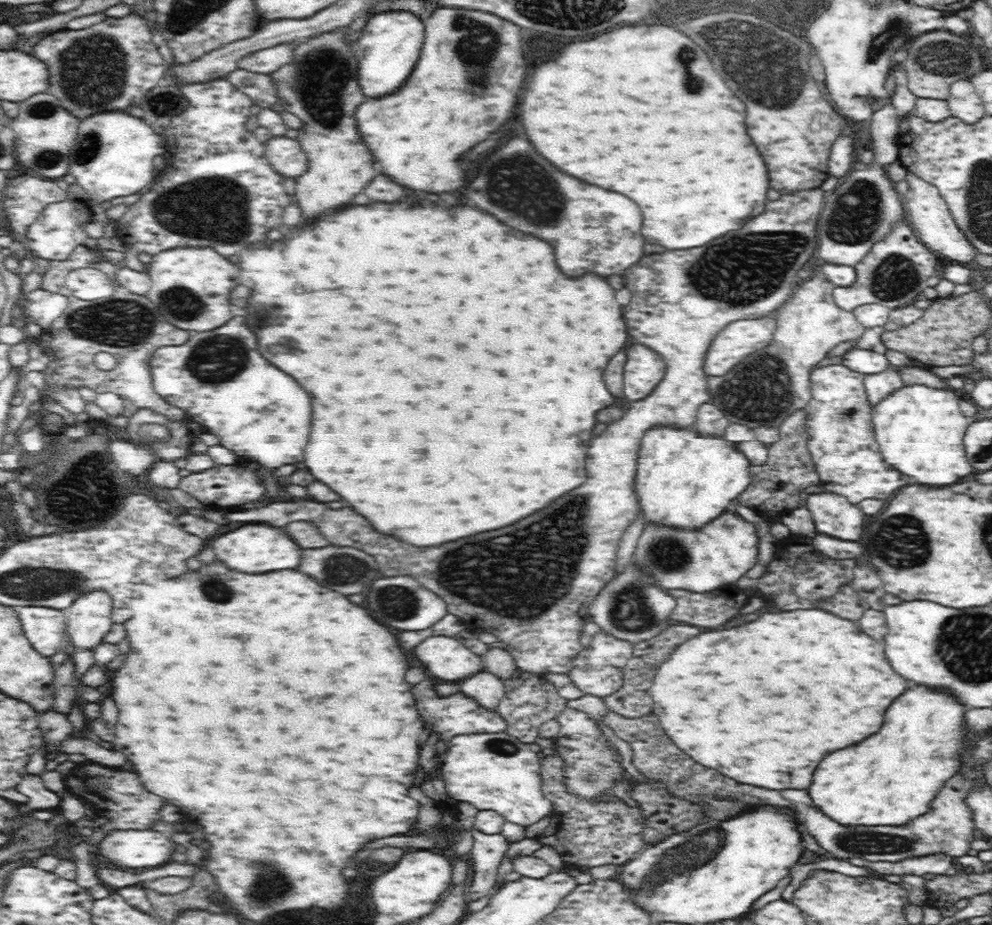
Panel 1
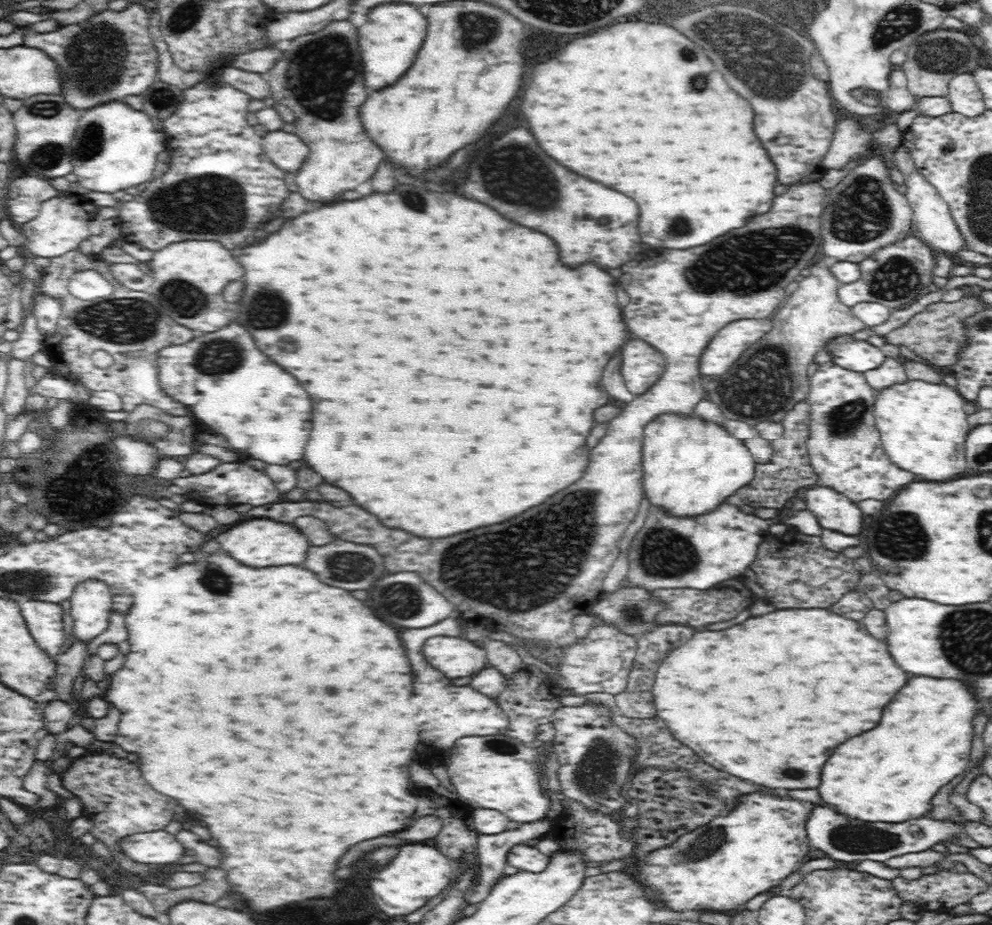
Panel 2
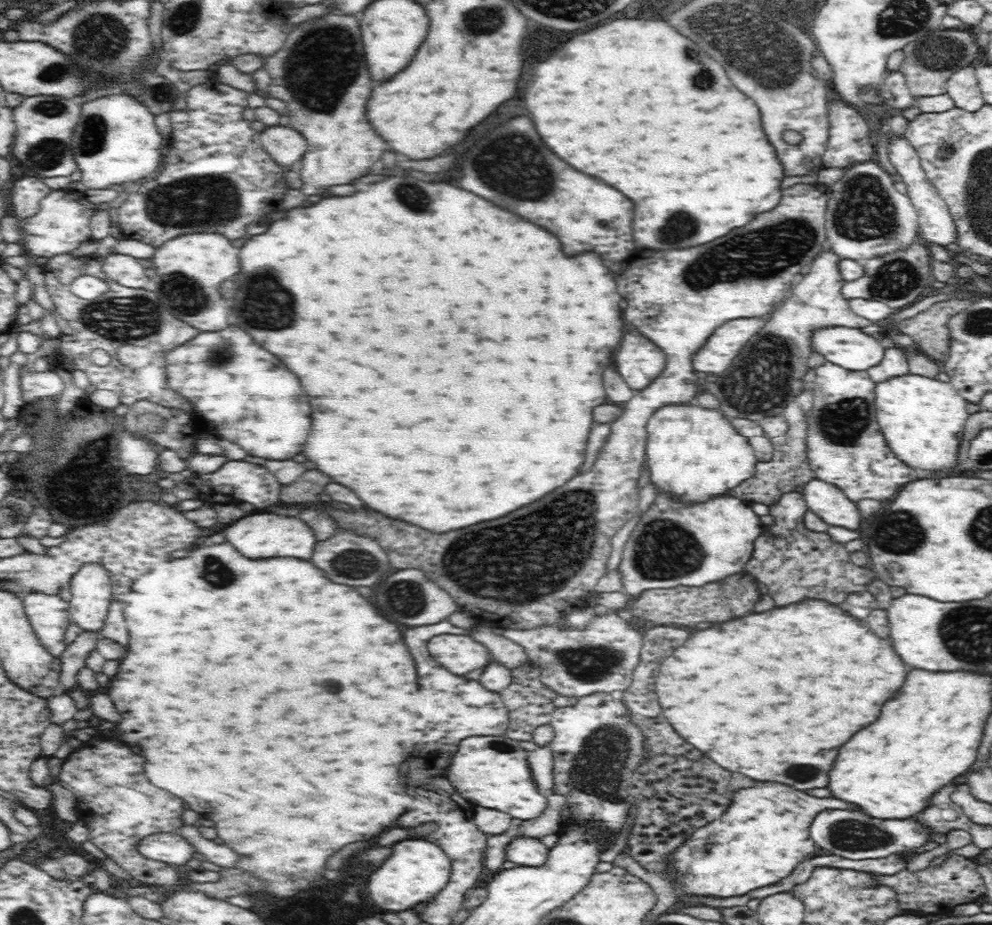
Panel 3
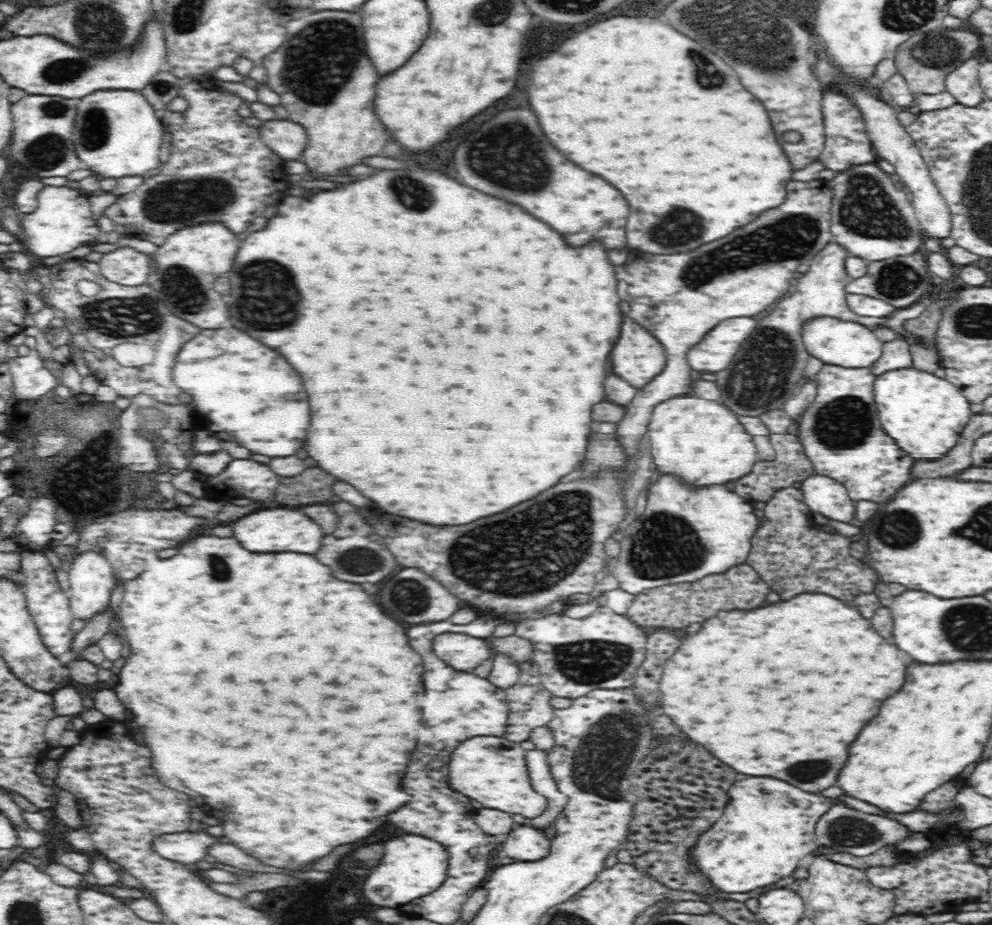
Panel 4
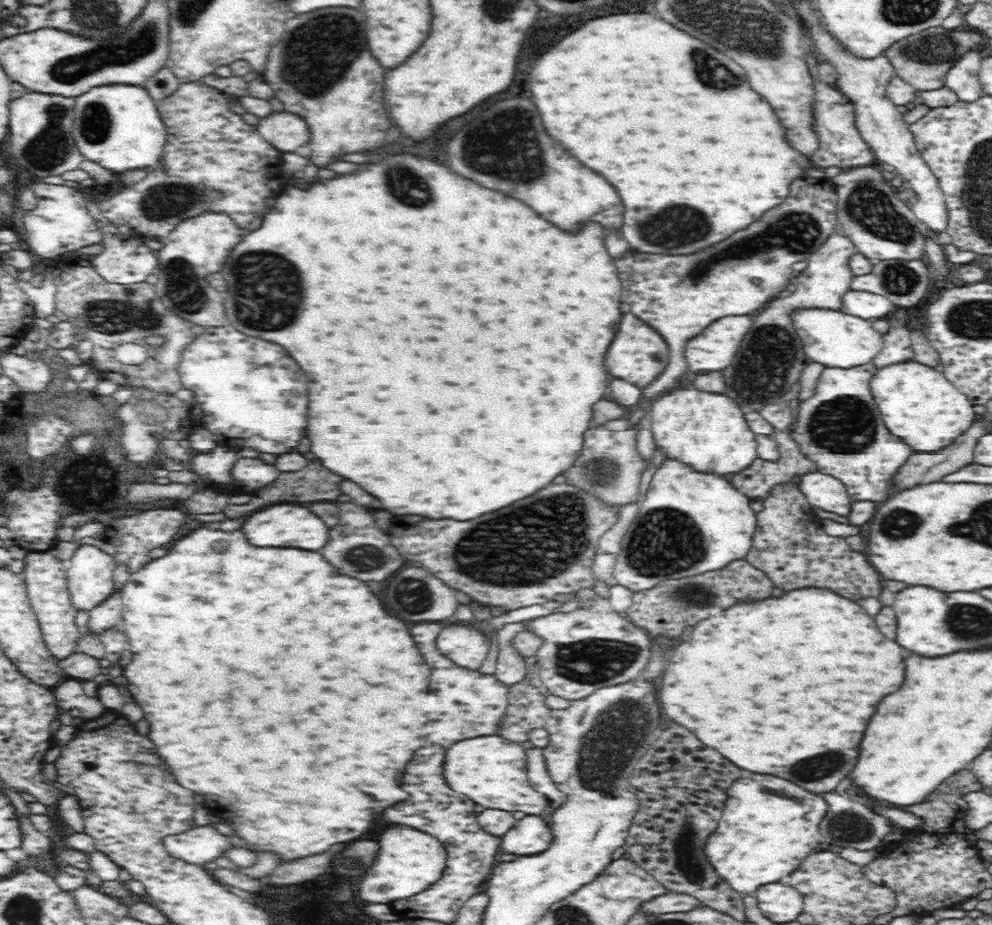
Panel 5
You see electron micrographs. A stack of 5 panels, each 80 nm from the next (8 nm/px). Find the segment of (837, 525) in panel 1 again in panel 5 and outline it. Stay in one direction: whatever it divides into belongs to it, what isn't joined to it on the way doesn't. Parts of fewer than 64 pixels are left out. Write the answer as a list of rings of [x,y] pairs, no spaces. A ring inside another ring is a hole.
[[[814,470],[802,474],[798,486],[812,508],[818,506],[840,516],[849,516],[852,500],[841,480]]]

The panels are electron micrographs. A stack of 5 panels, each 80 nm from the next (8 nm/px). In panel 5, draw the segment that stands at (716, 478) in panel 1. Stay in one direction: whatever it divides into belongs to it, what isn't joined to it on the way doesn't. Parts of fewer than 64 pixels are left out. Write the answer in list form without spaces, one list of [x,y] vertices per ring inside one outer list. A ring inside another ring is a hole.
[[[688,382],[688,386],[658,397],[651,408],[654,440],[670,458],[678,458],[700,472],[713,472],[715,476],[740,473],[756,460],[755,433],[746,422],[742,406],[724,393],[698,390]]]

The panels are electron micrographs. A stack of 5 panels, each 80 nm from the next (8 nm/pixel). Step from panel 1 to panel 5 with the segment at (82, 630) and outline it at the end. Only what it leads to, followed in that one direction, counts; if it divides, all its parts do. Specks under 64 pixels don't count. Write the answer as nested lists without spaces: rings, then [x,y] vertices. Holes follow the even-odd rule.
[[[91,540],[78,542],[78,548],[74,550],[74,554],[70,558],[70,568],[66,570],[67,589],[74,608],[92,610],[94,606],[105,601],[115,588],[113,577],[115,568],[114,558],[110,556],[109,551],[104,550],[104,547]]]

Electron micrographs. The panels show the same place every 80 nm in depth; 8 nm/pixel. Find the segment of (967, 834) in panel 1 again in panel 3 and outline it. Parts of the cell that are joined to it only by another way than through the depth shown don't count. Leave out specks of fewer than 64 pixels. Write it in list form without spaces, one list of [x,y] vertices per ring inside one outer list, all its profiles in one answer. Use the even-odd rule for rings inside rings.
[[[828,809],[819,811],[810,825],[811,840],[830,854],[838,854],[850,860],[884,858],[896,852],[904,852],[906,848],[922,846],[930,832],[923,823],[916,819],[879,820],[868,817],[866,813],[852,810]]]

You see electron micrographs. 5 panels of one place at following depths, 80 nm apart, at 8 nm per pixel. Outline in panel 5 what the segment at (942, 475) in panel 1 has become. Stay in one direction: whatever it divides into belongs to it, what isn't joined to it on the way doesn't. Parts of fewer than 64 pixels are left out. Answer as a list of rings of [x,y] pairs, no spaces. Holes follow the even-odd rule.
[[[916,359],[877,369],[869,384],[887,429],[916,453],[938,452],[952,444],[976,418],[974,405],[966,394],[954,388],[943,372]]]

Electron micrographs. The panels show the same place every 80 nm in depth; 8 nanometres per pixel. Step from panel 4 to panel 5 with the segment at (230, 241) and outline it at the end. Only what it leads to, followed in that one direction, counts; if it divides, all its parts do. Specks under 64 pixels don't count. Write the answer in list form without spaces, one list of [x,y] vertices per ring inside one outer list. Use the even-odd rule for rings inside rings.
[[[202,214],[202,218],[188,218],[176,225],[176,228],[165,236],[163,240],[164,247],[157,252],[159,262],[170,262],[170,260],[184,260],[190,264],[194,274],[207,276],[211,272],[220,270],[230,256],[230,250],[242,240],[240,236],[242,230],[238,230],[238,225],[230,222],[226,214]]]

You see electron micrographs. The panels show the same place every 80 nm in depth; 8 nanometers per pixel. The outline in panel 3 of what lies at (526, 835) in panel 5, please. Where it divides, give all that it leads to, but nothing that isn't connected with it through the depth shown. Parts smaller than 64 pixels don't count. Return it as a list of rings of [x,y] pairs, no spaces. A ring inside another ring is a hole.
[[[518,834],[510,840],[510,844],[506,844],[505,853],[507,860],[518,866],[542,867],[549,855],[549,848],[540,838]]]

